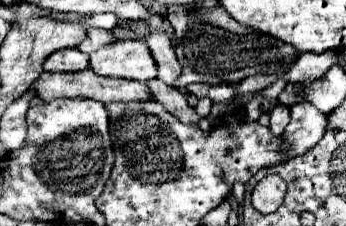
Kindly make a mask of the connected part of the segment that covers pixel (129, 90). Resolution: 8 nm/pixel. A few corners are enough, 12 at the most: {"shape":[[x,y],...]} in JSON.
{"shape":[[93,71],[43,73],[43,101],[83,97],[101,103],[151,101],[147,83]]}

